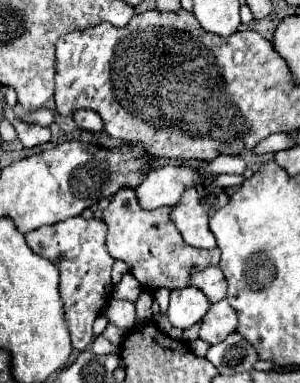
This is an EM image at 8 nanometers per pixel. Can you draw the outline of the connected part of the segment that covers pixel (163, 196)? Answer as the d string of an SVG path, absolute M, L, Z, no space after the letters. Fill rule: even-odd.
M165 165L153 169L141 187L137 189L137 199L145 209L157 209L163 205L175 205L183 191L197 187L197 185L211 185L215 183L213 173L201 173L195 167L173 167Z

